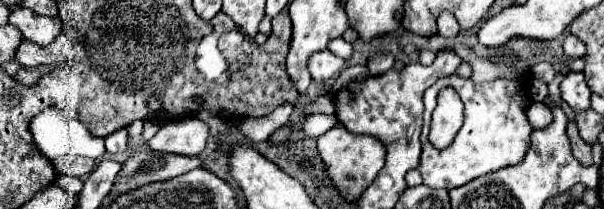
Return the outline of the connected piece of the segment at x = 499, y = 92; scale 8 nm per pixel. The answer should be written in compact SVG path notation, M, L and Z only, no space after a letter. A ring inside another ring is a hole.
M494 55L490 57L492 63L496 65L510 65L516 71L520 71L518 79L496 79L492 83L474 83L468 79L462 79L458 75L450 75L446 79L438 79L436 85L432 85L430 89L426 89L424 93L424 125L422 125L422 155L420 155L420 165L418 171L424 179L424 185L432 187L432 189L454 189L454 187L462 187L470 181L474 181L476 177L494 173L498 169L504 167L514 167L518 163L522 163L522 159L526 157L528 149L530 149L530 133L534 131L532 125L526 119L526 111L532 103L532 97L526 89L526 83L530 79L530 65L520 59L518 55ZM444 87L454 87L462 101L464 101L464 125L458 131L456 139L452 141L452 145L448 145L446 149L438 151L430 145L428 141L428 129L430 129L430 115L436 107L436 97L440 93L440 89Z

